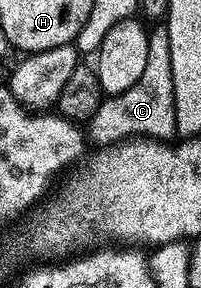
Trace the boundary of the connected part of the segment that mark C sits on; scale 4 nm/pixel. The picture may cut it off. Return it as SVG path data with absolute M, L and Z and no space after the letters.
M157 27L149 33L147 43L147 64L143 75L135 85L128 87L121 94L106 96L102 100L99 111L87 123L90 138L98 141L98 146L108 147L130 139L152 139L168 142L169 136L177 133L175 123L175 87L171 79L171 43L169 31L165 27Z

